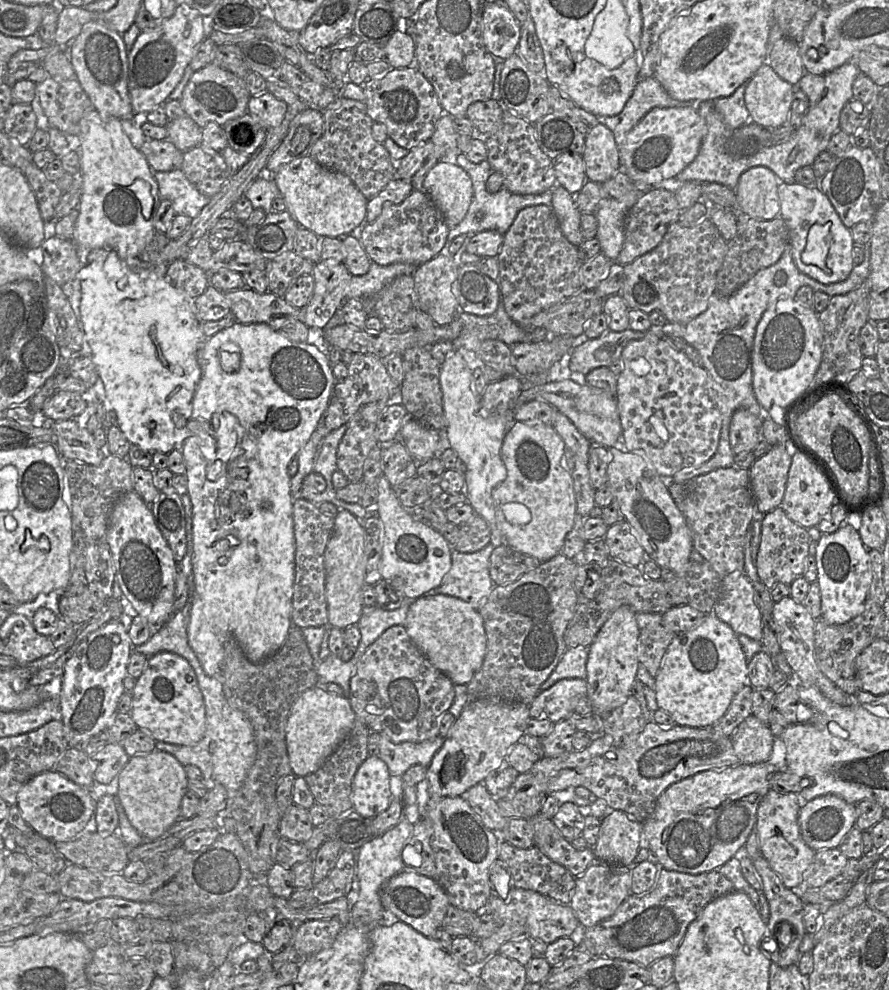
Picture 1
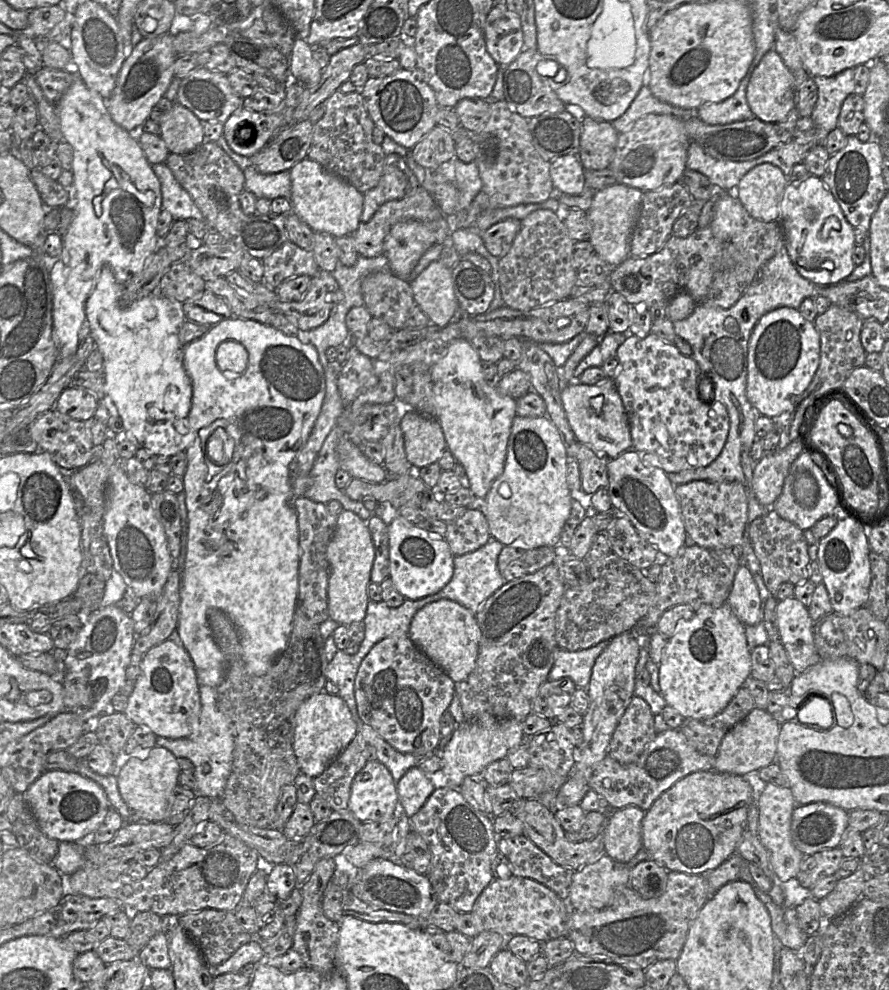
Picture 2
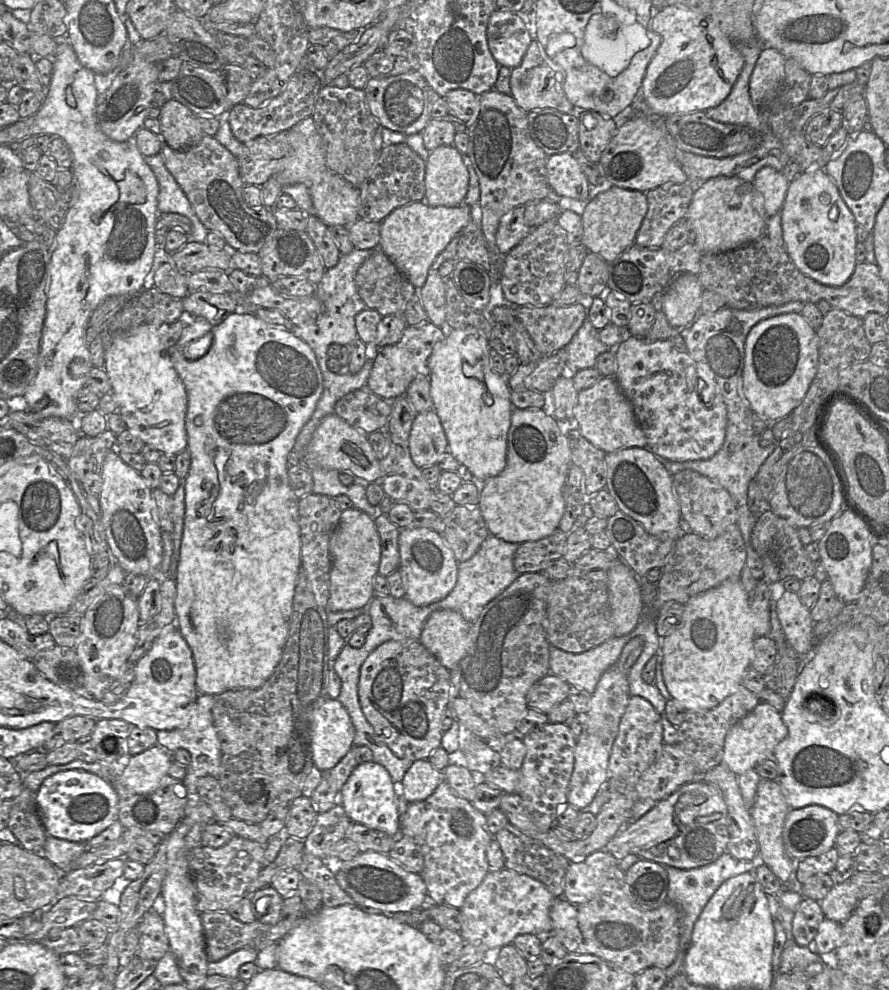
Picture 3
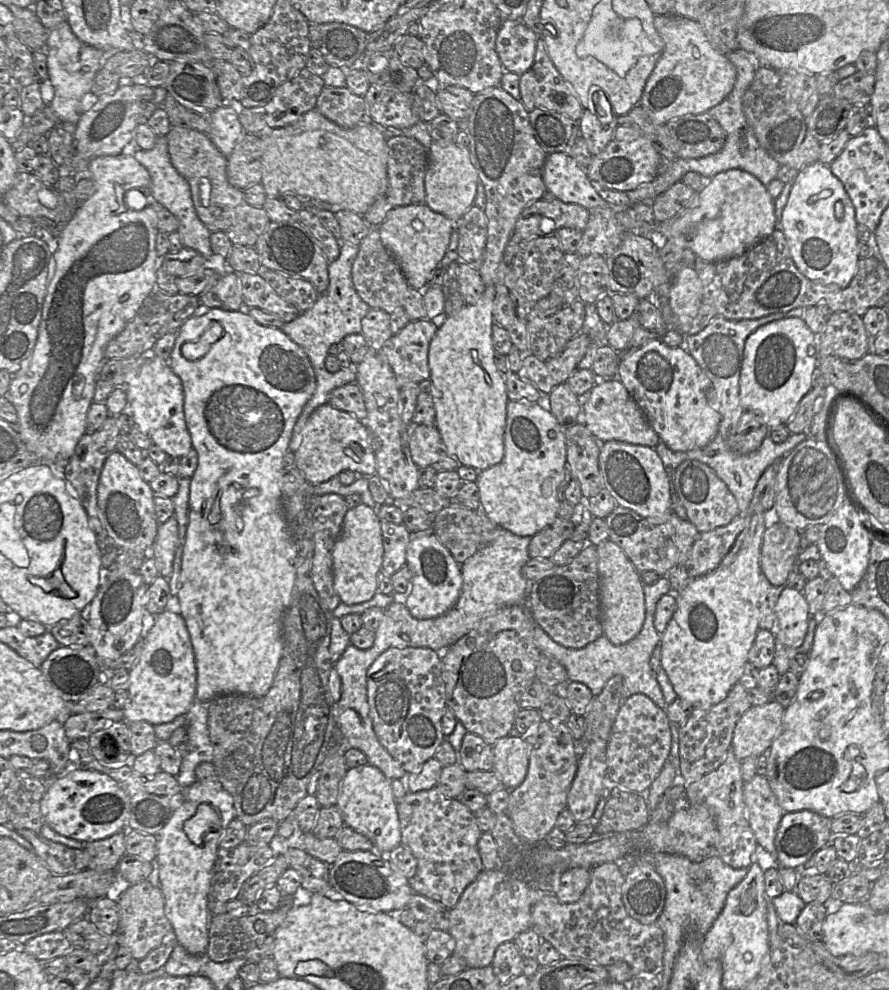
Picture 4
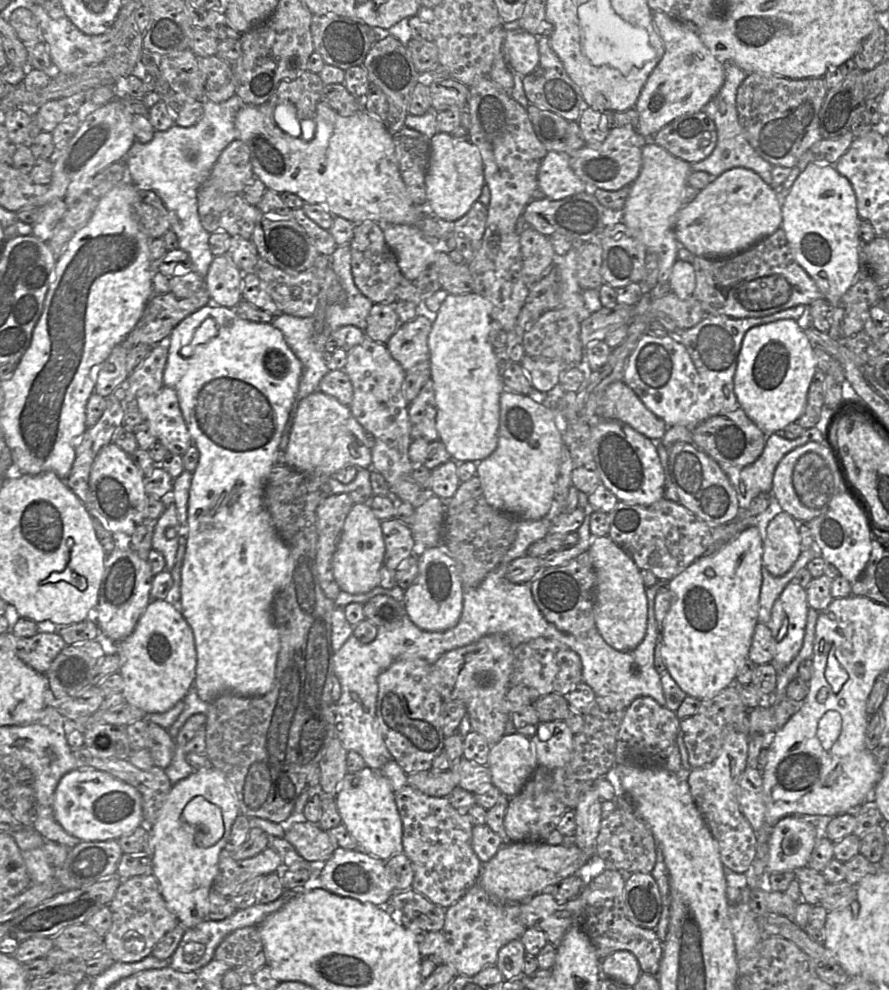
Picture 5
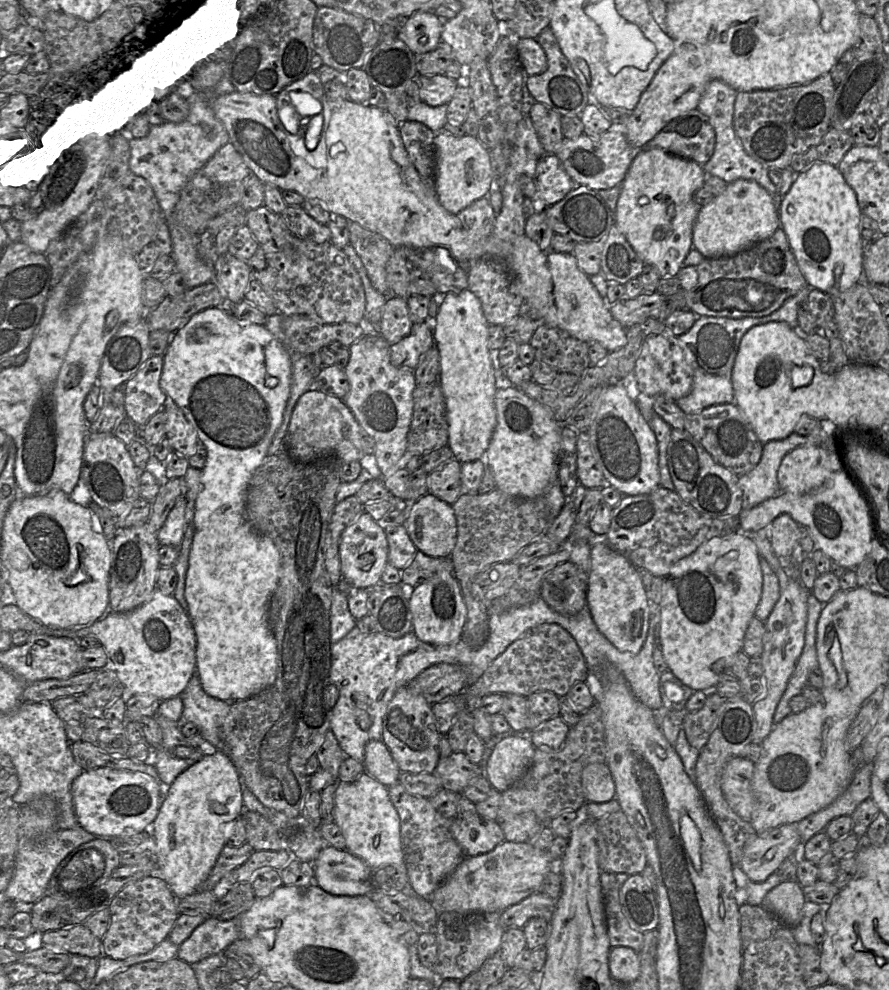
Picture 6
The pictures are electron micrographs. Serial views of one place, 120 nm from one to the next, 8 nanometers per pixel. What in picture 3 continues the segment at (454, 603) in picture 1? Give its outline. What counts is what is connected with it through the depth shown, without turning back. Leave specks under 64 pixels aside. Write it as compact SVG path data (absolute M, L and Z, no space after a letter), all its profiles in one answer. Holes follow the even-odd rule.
M453 610L430 614L419 642L449 671L467 654L471 624Z

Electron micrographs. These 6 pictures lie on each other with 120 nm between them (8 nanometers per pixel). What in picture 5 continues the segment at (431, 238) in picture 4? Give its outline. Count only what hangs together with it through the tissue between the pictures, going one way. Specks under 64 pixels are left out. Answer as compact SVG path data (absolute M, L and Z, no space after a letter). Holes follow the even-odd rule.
M383 225L384 238L394 252L402 275L415 281L432 264L438 248L422 232L410 225Z

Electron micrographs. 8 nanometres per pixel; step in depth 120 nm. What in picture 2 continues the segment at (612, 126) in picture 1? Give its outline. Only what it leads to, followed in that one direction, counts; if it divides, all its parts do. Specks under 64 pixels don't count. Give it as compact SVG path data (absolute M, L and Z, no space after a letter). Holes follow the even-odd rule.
M645 84L628 109L611 123L620 134L629 130L638 119L648 114L667 114L685 121L695 114L695 110L680 108L659 100L652 94L648 84Z

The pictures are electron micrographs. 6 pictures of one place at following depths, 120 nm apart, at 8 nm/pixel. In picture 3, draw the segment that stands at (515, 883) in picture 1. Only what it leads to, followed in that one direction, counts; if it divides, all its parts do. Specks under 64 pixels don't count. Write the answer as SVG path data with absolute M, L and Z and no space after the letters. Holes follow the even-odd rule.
M508 823L494 838L499 843L504 856L504 865L509 870L528 875L541 883L554 896L554 898L563 898L564 878L570 861L564 856L555 853L542 842L531 838L518 828Z

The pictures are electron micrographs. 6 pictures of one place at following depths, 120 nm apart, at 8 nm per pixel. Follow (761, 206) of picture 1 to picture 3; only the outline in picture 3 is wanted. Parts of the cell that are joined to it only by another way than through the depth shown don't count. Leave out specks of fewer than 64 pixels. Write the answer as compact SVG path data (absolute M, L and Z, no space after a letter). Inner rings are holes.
M765 166L757 171L752 184L763 194L767 217L771 217L782 209L789 181L781 171Z

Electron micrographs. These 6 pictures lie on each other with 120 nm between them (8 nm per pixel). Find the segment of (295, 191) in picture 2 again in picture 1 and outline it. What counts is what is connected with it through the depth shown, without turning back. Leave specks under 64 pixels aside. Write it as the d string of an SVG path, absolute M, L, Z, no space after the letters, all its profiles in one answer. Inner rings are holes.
M308 155L282 165L271 175L286 203L286 211L298 223L319 237L343 238L365 222L367 199L348 176L328 169Z

